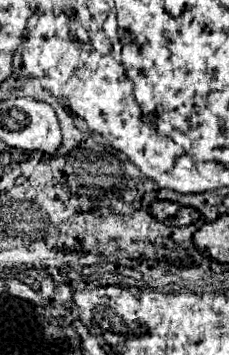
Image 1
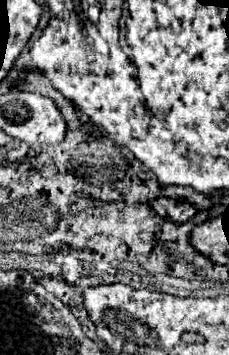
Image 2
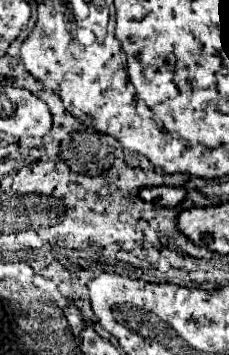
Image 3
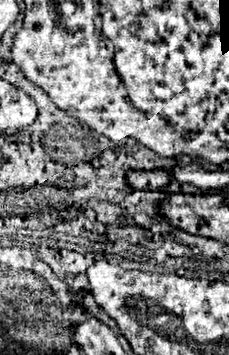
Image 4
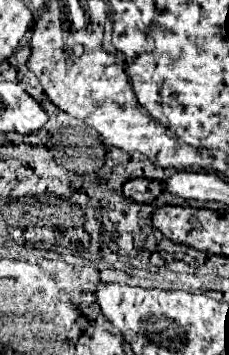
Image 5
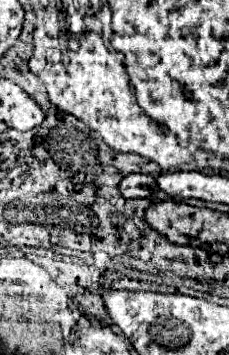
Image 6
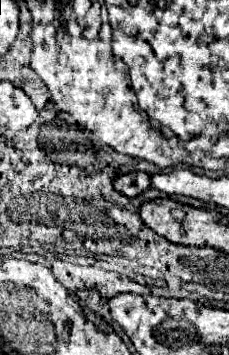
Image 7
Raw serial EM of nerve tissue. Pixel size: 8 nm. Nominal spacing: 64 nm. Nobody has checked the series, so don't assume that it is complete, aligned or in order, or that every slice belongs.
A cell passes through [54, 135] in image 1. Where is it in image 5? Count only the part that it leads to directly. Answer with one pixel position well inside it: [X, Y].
[0, 106]

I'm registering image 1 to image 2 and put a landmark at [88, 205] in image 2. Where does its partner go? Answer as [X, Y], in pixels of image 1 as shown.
[81, 210]

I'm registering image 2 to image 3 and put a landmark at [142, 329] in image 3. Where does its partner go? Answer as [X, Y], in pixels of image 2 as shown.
[141, 340]

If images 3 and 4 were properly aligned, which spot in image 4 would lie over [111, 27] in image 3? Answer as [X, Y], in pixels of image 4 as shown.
[99, 20]

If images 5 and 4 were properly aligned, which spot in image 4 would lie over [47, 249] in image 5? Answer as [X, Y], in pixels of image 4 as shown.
[44, 235]

